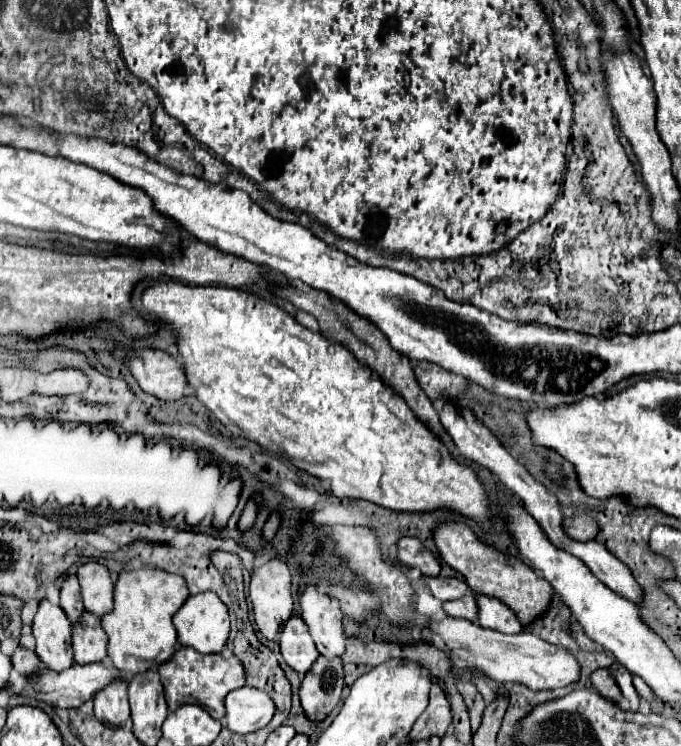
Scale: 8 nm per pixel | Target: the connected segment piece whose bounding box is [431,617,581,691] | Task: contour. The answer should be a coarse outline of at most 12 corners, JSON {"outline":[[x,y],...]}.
{"outline":[[431,623],[449,659],[533,691],[567,687],[579,661],[533,633]]}

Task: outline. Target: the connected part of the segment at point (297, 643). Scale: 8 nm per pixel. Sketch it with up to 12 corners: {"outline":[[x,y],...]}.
{"outline":[[291,617],[279,645],[285,663],[303,677],[319,657],[301,617]]}

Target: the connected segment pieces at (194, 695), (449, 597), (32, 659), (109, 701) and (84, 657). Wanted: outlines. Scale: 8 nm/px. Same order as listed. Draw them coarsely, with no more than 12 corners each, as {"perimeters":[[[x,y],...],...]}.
{"perimeters":[[[181,647],[159,667],[171,711],[201,705],[225,717],[225,697],[245,685],[233,655]],[[425,577],[441,601],[461,599],[467,583],[459,579]],[[15,649],[11,661],[27,679],[45,667],[33,651]],[[127,683],[95,695],[95,717],[109,727],[129,721]],[[85,613],[73,625],[79,665],[107,657],[107,633],[99,617]]]}

